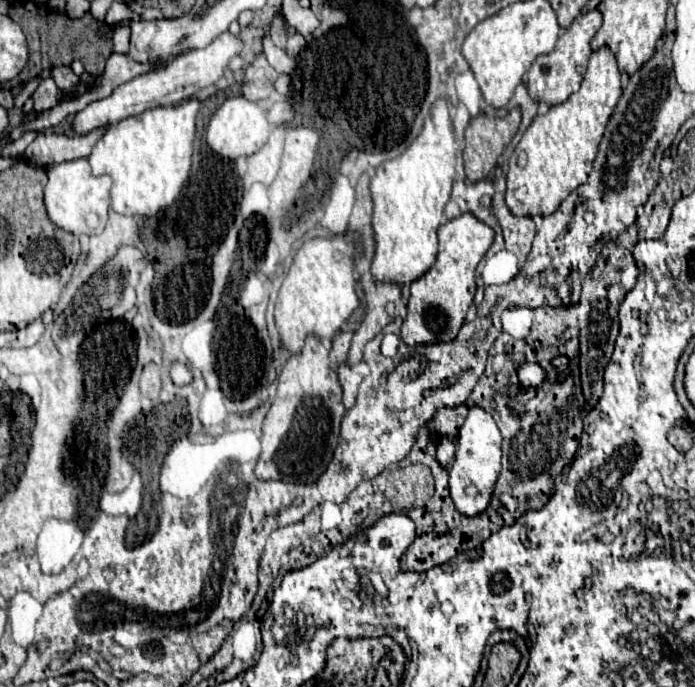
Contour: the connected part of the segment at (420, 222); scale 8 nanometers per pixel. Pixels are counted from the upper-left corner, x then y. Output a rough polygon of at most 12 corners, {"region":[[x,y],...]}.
{"region":[[436,99],[376,167],[372,277],[410,285],[438,253],[456,137]]}

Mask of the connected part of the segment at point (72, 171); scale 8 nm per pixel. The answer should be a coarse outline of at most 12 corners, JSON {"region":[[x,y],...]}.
{"region":[[90,161],[48,171],[50,219],[74,235],[102,233],[110,177]]}

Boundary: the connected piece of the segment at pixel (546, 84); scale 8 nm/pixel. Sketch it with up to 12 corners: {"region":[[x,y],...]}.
{"region":[[598,9],[578,15],[528,75],[528,93],[556,105],[580,89]]}

